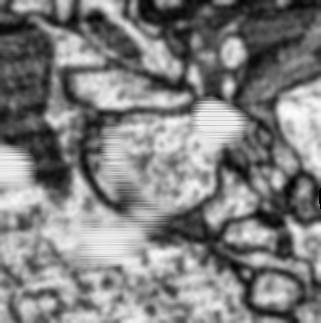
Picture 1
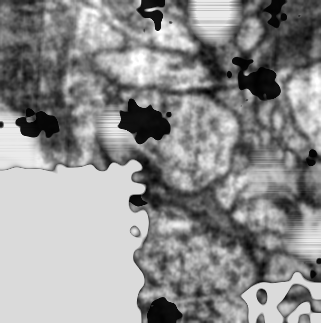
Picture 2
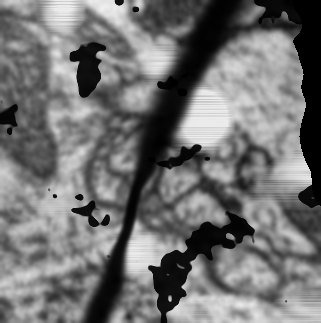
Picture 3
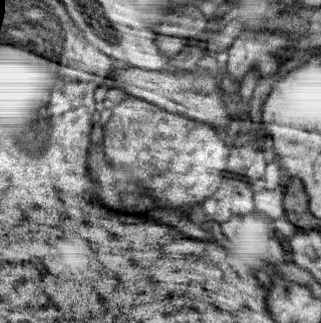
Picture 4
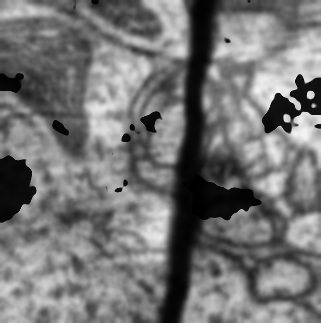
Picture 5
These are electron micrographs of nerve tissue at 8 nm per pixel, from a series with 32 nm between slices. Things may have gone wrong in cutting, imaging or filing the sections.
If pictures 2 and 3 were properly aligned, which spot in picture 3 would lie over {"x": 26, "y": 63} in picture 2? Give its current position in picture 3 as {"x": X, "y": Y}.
{"x": 0, "y": 97}

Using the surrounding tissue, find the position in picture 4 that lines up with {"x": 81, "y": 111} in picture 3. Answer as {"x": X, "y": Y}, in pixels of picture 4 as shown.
{"x": 74, "y": 89}

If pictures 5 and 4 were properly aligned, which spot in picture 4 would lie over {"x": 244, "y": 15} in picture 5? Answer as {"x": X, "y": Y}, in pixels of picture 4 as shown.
{"x": 265, "y": 31}

